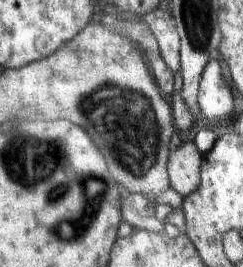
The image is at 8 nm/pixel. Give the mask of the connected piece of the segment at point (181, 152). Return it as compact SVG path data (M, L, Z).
M194 141L172 147L168 155L168 178L170 187L185 199L200 184L202 155Z

